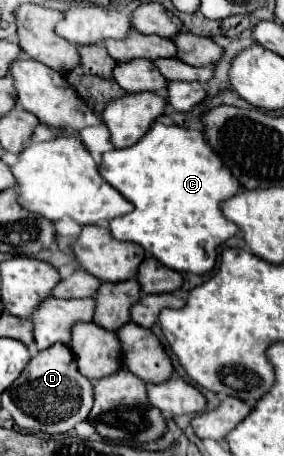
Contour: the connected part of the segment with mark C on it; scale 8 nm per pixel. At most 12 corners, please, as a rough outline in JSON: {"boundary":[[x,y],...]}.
{"boundary":[[154,122],[98,172],[108,222],[176,272],[210,272],[240,184],[200,130]]}

